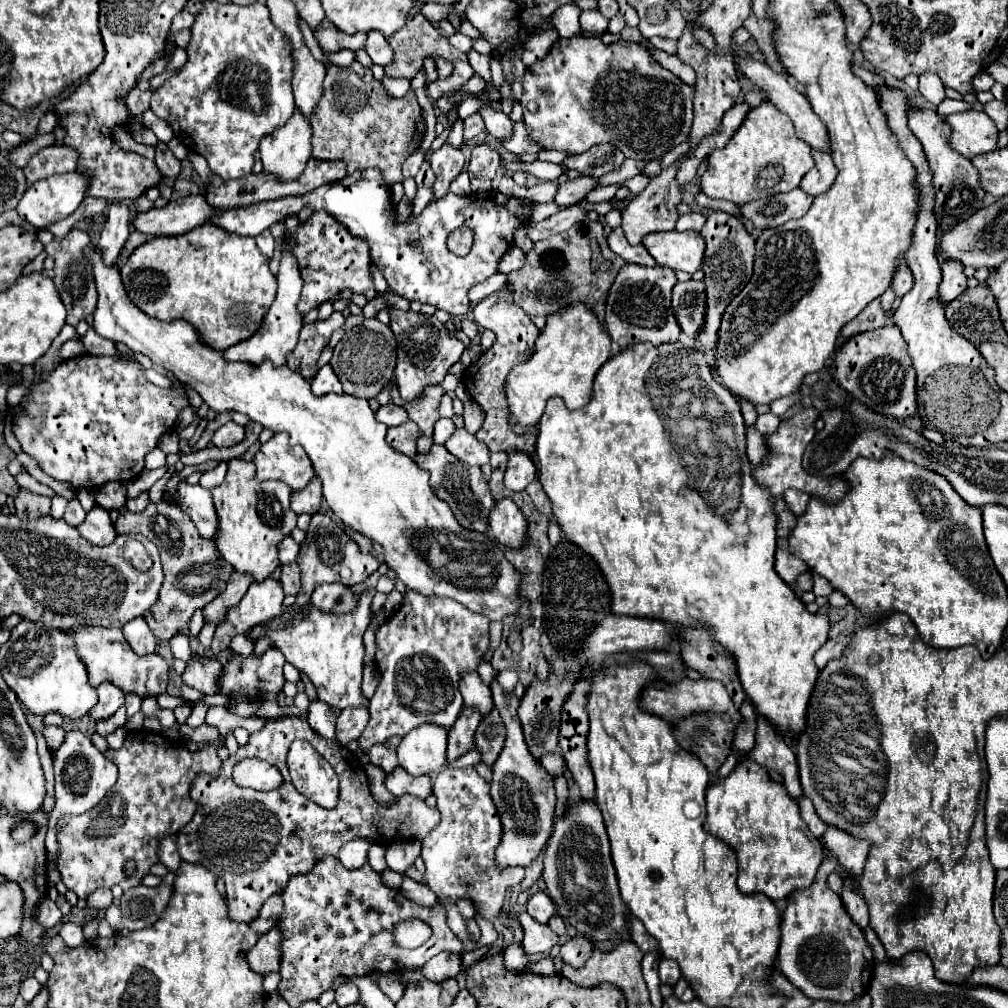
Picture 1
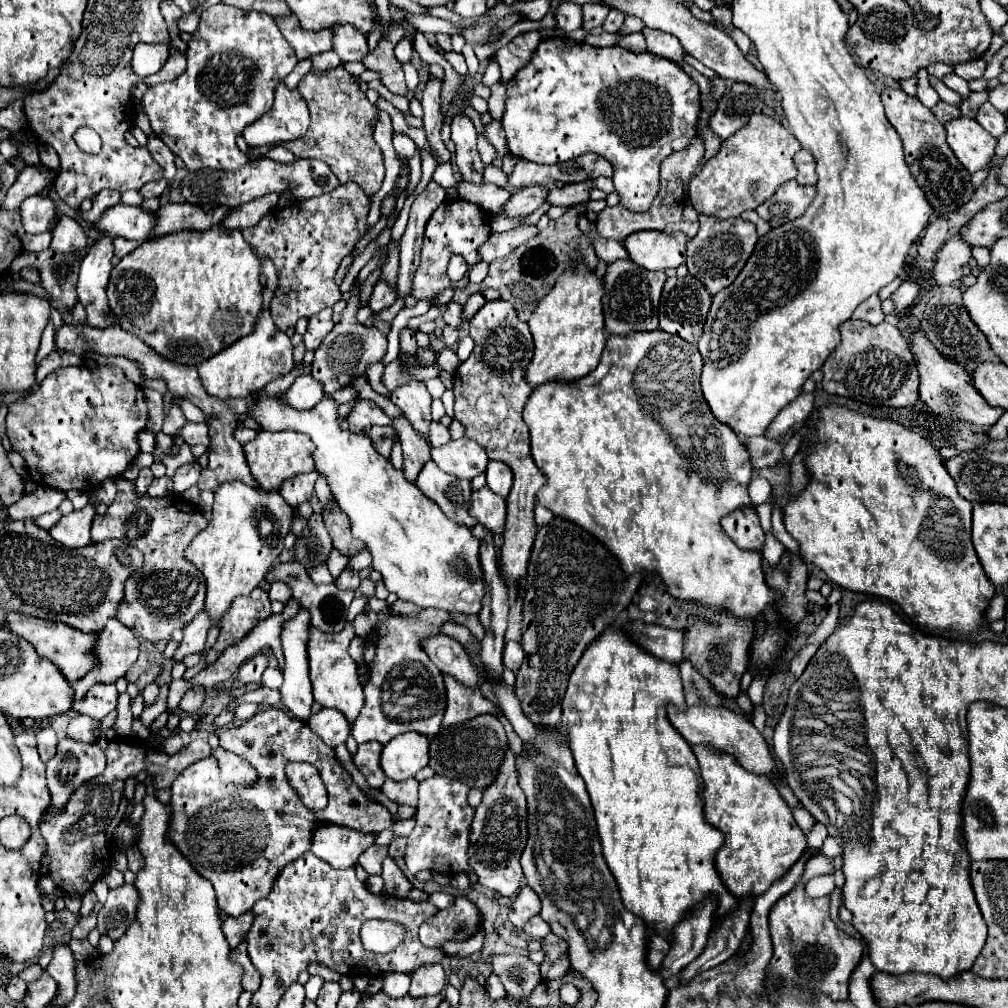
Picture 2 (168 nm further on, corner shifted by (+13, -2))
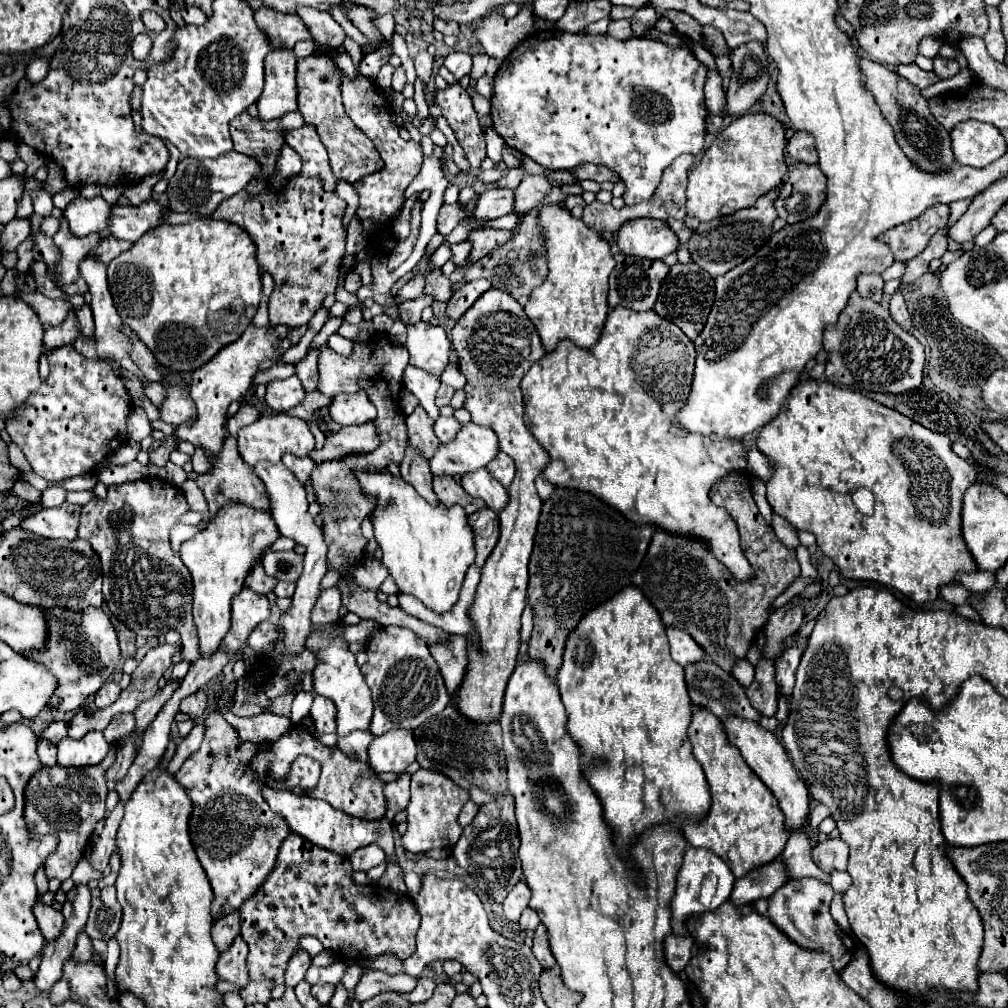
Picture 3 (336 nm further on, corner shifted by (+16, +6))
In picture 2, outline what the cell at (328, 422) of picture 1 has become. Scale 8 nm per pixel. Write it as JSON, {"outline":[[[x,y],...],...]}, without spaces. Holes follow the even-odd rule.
{"outline":[[[261,394],[259,404],[249,410],[249,416],[255,418],[263,426],[263,430],[295,430],[311,436],[317,446],[313,452],[315,470],[327,476],[333,498],[351,520],[353,536],[363,540],[367,550],[373,554],[373,570],[379,570],[383,574],[383,582],[389,592],[421,608],[479,614],[481,598],[485,594],[483,572],[479,564],[479,540],[471,534],[469,528],[449,520],[445,512],[437,508],[435,502],[425,498],[415,484],[409,484],[403,472],[395,470],[393,464],[373,448],[371,440],[363,432],[353,434],[349,430],[343,430],[337,422],[337,404],[331,398],[325,396],[311,410],[295,410],[287,404],[281,404],[279,396]]]}

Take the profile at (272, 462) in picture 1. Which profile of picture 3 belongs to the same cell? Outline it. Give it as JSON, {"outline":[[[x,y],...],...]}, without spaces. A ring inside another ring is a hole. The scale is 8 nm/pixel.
{"outline":[[[260,416],[260,420],[256,420],[254,424],[242,428],[238,432],[238,450],[240,456],[244,458],[244,462],[248,462],[250,466],[258,464],[258,462],[280,462],[284,454],[294,454],[298,458],[308,456],[314,450],[314,436],[310,432],[310,426],[300,420],[300,418],[290,418],[290,416]]]}

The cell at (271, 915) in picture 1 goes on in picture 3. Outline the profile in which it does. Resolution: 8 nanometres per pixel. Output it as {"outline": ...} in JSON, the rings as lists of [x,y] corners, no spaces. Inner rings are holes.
{"outline":[[[232,912],[224,918],[218,918],[212,926],[212,940],[220,952],[232,944],[232,940],[240,934],[240,912]]]}

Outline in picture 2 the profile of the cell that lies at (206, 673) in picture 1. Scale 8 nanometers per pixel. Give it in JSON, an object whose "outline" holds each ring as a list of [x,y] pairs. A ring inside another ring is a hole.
{"outline":[[[197,686],[197,688],[189,690],[189,692],[183,696],[183,700],[181,700],[181,704],[179,704],[179,710],[185,712],[185,714],[195,714],[195,712],[201,708],[203,702],[205,702],[205,692],[203,692],[201,686]]]}

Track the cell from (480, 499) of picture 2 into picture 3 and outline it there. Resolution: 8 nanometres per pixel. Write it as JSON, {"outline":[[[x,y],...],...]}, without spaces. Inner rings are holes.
{"outline":[[[476,470],[470,472],[468,476],[462,478],[462,488],[472,496],[472,498],[480,498],[486,502],[486,506],[494,512],[500,512],[506,504],[508,504],[508,492],[506,488],[502,488],[496,478],[486,470]]]}

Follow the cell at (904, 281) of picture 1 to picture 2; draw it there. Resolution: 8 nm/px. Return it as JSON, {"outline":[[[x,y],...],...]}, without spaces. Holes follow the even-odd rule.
{"outline":[[[905,280],[891,296],[891,300],[895,302],[895,312],[897,314],[907,312],[915,304],[917,296],[919,296],[919,284],[911,282],[911,280]]]}

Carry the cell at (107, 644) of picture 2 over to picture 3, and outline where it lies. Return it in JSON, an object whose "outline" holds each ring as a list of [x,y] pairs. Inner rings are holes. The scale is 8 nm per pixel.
{"outline":[[[54,608],[44,612],[48,614],[48,648],[24,656],[44,664],[60,684],[48,706],[58,712],[74,712],[88,696],[96,694],[120,666],[122,652],[118,634],[102,608],[88,608],[88,612],[64,612],[62,608]]]}

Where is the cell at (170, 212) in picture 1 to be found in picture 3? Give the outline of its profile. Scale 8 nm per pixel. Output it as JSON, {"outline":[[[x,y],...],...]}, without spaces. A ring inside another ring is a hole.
{"outline":[[[96,196],[92,200],[76,198],[64,210],[64,216],[68,218],[68,224],[76,236],[88,236],[92,232],[108,230],[110,210],[112,210],[112,204],[108,204],[102,196]]]}

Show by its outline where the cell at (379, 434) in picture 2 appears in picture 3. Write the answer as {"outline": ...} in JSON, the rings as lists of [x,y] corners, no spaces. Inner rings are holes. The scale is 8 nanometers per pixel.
{"outline":[[[366,422],[358,426],[354,424],[340,428],[338,432],[326,438],[322,450],[314,450],[310,452],[310,456],[316,464],[320,464],[324,460],[336,460],[354,452],[372,452],[378,446],[380,446],[380,436],[376,432],[376,426],[374,422]]]}

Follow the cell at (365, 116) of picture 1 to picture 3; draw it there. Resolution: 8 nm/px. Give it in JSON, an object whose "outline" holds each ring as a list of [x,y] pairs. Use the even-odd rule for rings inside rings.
{"outline":[[[308,56],[298,62],[296,74],[298,74],[296,84],[298,84],[298,104],[300,104],[298,110],[304,116],[304,122],[316,128],[322,144],[326,146],[334,176],[354,184],[356,180],[372,172],[378,172],[384,164],[380,160],[380,154],[376,152],[368,136],[364,136],[364,132],[356,128],[356,124],[352,124],[348,114],[344,112],[342,92],[340,92],[342,86],[340,68],[328,56]]]}

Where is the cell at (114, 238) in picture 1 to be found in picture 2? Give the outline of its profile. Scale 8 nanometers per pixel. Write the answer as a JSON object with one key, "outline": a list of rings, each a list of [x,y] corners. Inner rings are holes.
{"outline":[[[103,238],[101,242],[95,242],[89,248],[79,270],[77,282],[79,302],[87,310],[87,322],[95,328],[109,328],[111,324],[115,324],[115,316],[109,308],[105,294],[109,274],[113,270],[111,258],[113,258],[111,238]]]}

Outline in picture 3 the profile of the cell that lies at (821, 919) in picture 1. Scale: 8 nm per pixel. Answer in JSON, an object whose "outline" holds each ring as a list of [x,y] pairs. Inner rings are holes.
{"outline":[[[802,878],[802,880],[792,880],[780,886],[770,898],[768,898],[768,918],[772,924],[784,932],[794,944],[798,944],[804,950],[814,950],[814,952],[830,952],[832,956],[832,966],[836,972],[840,972],[854,956],[854,950],[846,938],[846,934],[838,928],[838,924],[830,916],[830,900],[834,892],[832,886],[818,880],[818,878]]]}

